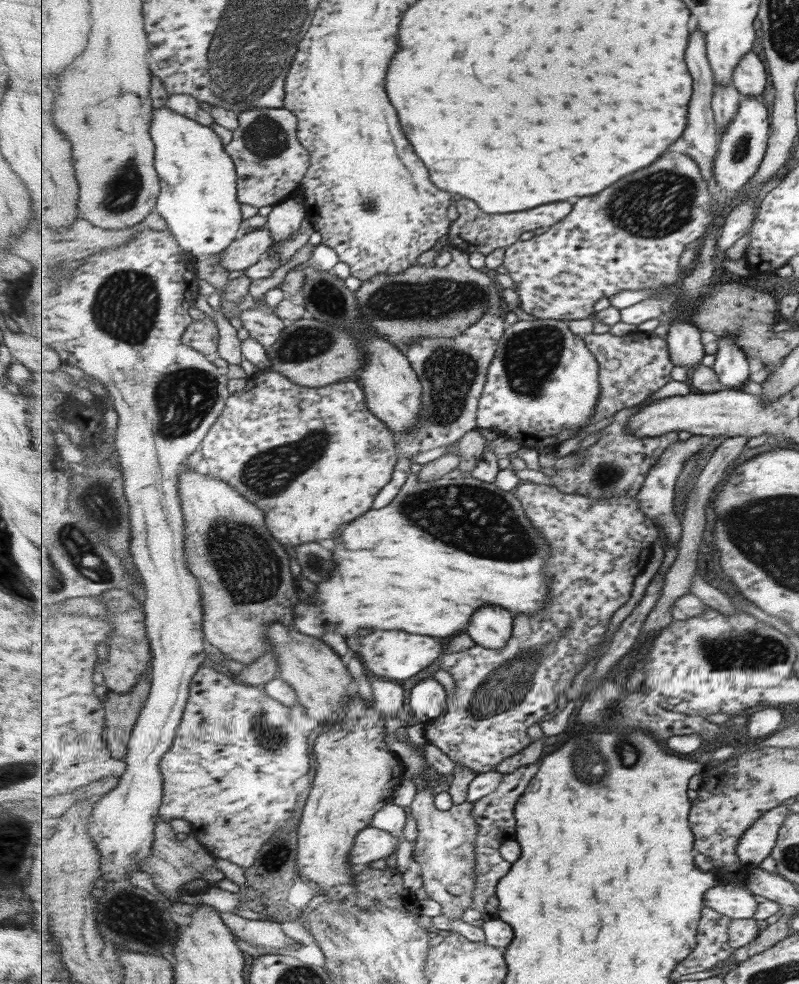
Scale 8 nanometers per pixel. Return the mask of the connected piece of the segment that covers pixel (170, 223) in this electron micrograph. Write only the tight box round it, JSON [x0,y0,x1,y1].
[150,104,242,260]

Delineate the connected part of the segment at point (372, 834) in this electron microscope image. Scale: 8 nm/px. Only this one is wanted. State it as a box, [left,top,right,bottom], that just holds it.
[350,826,397,869]

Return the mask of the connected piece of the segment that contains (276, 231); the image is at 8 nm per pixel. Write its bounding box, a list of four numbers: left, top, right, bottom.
[265,198,306,242]

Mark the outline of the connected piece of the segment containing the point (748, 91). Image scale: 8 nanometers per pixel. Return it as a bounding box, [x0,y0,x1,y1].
[734,53,769,97]

